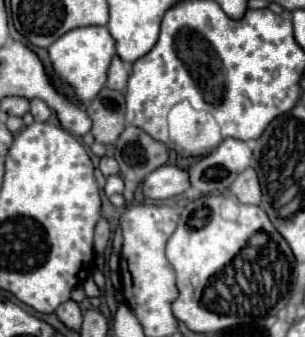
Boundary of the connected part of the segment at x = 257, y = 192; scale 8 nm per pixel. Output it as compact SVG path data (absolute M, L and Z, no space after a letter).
M247 168L237 176L237 180L231 184L231 192L235 198L243 204L259 204L261 202L261 188L257 180L257 172L253 168Z

